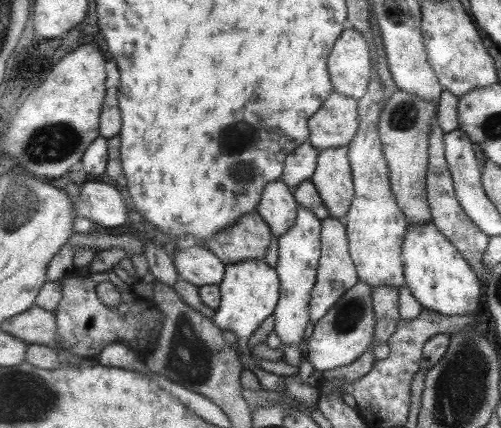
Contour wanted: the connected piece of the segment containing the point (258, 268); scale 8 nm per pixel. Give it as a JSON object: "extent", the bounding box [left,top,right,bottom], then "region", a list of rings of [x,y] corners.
{"extent":[211,259,286,392],"region":[[[265,259],[244,260],[226,265],[226,274],[219,283],[221,291],[220,305],[211,317],[211,320],[222,330],[230,330],[238,336],[237,349],[240,363],[244,369],[254,372],[262,386],[266,390],[282,392],[286,390],[285,377],[274,375],[264,371],[251,355],[248,348],[250,334],[260,327],[264,319],[274,314],[274,307],[278,301],[278,295],[282,293],[282,281],[278,281],[278,275],[272,267],[268,267]]]}

